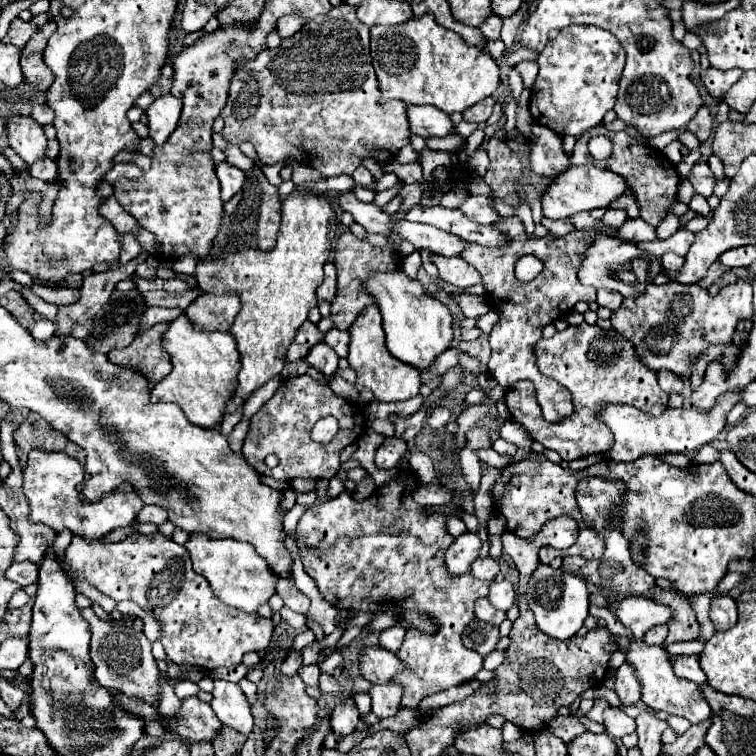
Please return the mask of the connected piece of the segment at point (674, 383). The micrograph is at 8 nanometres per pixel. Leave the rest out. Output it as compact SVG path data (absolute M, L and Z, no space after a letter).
M661 370L661 372L657 372L657 376L659 376L659 386L665 390L665 392L681 392L681 388L683 388L683 380L679 378L679 374L675 374L675 372L669 372L669 370Z

